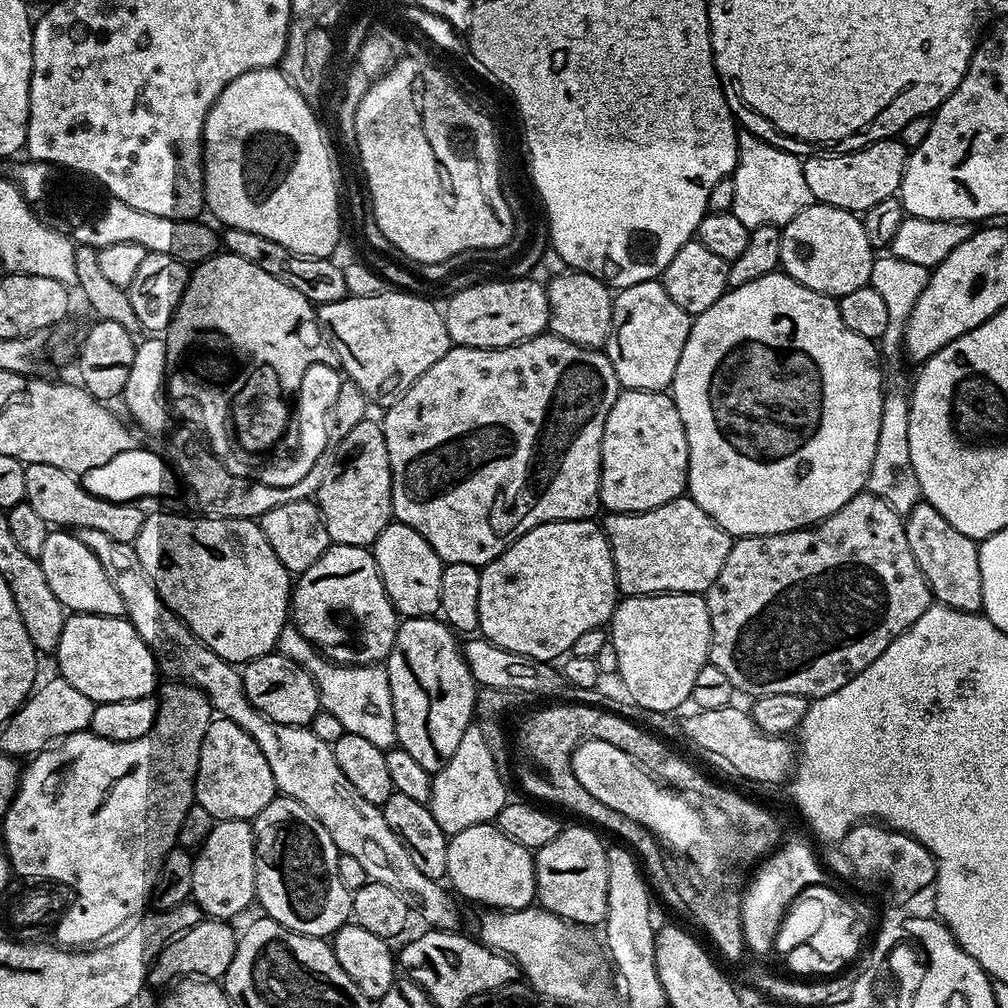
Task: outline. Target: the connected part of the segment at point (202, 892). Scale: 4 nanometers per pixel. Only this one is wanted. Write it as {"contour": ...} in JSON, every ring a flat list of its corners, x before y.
{"contour":[[216,820,213,823,206,842,195,849,194,882,191,899,199,906,205,917,213,920,231,921,232,916,247,910,256,900,256,843,252,833,252,825,246,820]]}

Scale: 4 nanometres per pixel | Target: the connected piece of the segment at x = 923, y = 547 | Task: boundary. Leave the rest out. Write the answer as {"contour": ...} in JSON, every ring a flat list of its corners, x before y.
{"contour":[[927,502,915,504,904,520,906,542,910,542,910,554,918,562,926,582,932,587,937,604,944,604,963,612,980,612,982,602,982,570,977,541,970,539,962,530,954,530,934,506]]}

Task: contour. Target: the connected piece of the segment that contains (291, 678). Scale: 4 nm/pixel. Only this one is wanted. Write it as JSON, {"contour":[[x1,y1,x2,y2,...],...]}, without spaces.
{"contour":[[279,650,267,652,262,658,254,658,239,669,246,698,254,710,266,714,270,722,303,728,311,725,314,714,322,711,320,695,312,675,298,662]]}

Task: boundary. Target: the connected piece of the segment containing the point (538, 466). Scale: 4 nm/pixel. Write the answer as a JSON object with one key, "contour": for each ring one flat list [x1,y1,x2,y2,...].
{"contour":[[541,334,541,335,539,335,539,336,531,336,531,337,530,337,530,338,529,338,529,339,528,339,528,340,524,340,524,341,522,341,522,342,521,342,521,344,511,344,511,345,510,345,510,346,506,346,506,347,505,347,505,348,461,348,461,347,459,347,459,346,452,346,452,347,449,347,449,350,448,350,448,352,447,352,447,353,446,353,446,354,442,354,442,358,438,358,438,362,434,362,434,366,430,366,430,370,426,370,426,371,425,371,425,372,424,372,424,373,422,373,422,374,421,374,421,376,420,376,420,377,419,377,419,378,417,378,417,380,416,380,416,381,415,381,415,382,413,382,413,384,412,384,412,385,411,385,411,386,409,386,409,387,408,387,408,389,407,389,407,390,406,390,406,394,402,394,402,395,401,395,401,396,400,396,400,399,399,399,399,400,395,400,395,402,394,402,394,403,392,403,392,404,390,404,390,405,387,405,387,408,386,408,386,411,385,411,385,412,388,412,388,413,386,413,386,414,385,414,385,416,384,416,384,420,383,420,383,419,382,419,382,427,383,427,383,429,384,429,384,437,385,437,385,438,386,438,386,450,387,450,387,451,388,451,388,457,389,457,389,458,390,458,390,470,391,470,391,471,392,471,392,514,393,514,393,517,395,517,395,519,396,519,396,520,397,520,397,521,399,521,399,523,401,523,401,524,405,524,405,525,406,525,406,526,410,526,410,527,411,527,411,528,413,528,413,529,414,529,414,530,418,530,418,534,422,534,422,538,426,538,426,542,430,542,430,546,431,546,431,547,432,547,432,548,433,548,433,549,434,549,434,550,435,550,435,551,436,551,436,553,437,553,437,554,438,554,438,558,439,558,439,559,440,559,440,560,442,560,442,561,444,561,444,563,445,563,445,564,453,564,453,563,454,563,454,562,466,562,466,563,467,563,467,564,475,564,475,565,477,565,477,566,483,566,483,565,485,565,485,564,489,564,489,563,490,563,490,561,492,561,492,560,493,560,493,559,494,559,494,558,498,558,498,554,502,554,502,553,503,553,503,552,505,552,505,550,506,550,506,549,508,549,508,547,509,547,509,546,511,546,511,545,512,545,512,543,514,543,514,541,516,541,516,540,517,540,517,539,518,539,518,538,522,538,522,534,526,534,526,533,527,533,527,532,529,532,529,531,530,531,530,530,534,530,534,529,535,529,535,528,536,528,536,527,538,527,538,526,539,526,539,525,540,525,540,524,549,524,549,523,550,523,550,522,554,522,554,521,555,521,555,520,590,520,590,519,593,519,593,517,595,517,595,516,596,516,596,515,597,515,597,514,596,514,596,513,595,513,595,512,596,512,596,511,598,511,598,510,599,510,599,511,601,511,601,508,602,508,602,505,601,505,601,503,600,503,600,443,601,443,601,442,602,442,602,434,603,434,603,433,604,433,604,427,605,427,605,426,606,426,606,418,607,418,607,417,608,417,608,415,609,415,609,414,610,414,610,406,614,406,614,402,615,402,615,401,616,401,616,398,617,398,617,396,619,396,619,395,620,395,620,393,621,393,621,391,622,391,622,389,621,389,621,386,620,386,620,383,619,383,619,382,618,382,618,378,617,378,617,377,616,377,616,375,615,375,615,374,614,374,614,366,613,366,613,365,612,365,612,363,611,363,611,362,610,362,610,358,609,358,609,357,608,357,608,354,607,354,607,351,604,351,604,350,601,350,601,349,598,349,598,348,587,348,587,347,586,347,586,346,578,346,578,345,577,345,577,344,575,344,575,343,574,343,574,342,566,342,566,338,562,338,562,337,561,337,561,336,554,336,554,335,551,335,551,334]]}

